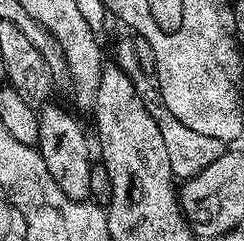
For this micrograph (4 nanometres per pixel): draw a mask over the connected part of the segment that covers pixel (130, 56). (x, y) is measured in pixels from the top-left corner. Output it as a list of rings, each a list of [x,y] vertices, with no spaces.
[[[133,39],[119,42],[116,63],[124,70],[124,74],[128,74],[128,78],[132,78],[132,86],[136,86],[136,94],[140,94],[140,102],[144,102],[148,114],[156,118],[156,126],[160,126],[160,135],[164,137],[164,146],[168,149],[168,162],[172,166],[175,177],[185,178],[200,174],[204,166],[212,166],[212,162],[216,162],[216,158],[222,156],[223,141],[207,138],[204,134],[199,134],[197,130],[188,130],[188,126],[184,126],[184,122],[177,120],[168,110],[168,106],[164,106],[162,89],[158,87],[157,79],[142,66]]]

